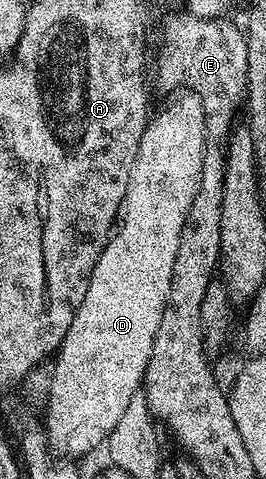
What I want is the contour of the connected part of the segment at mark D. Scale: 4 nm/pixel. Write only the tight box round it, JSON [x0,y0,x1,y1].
[42,94,208,458]

